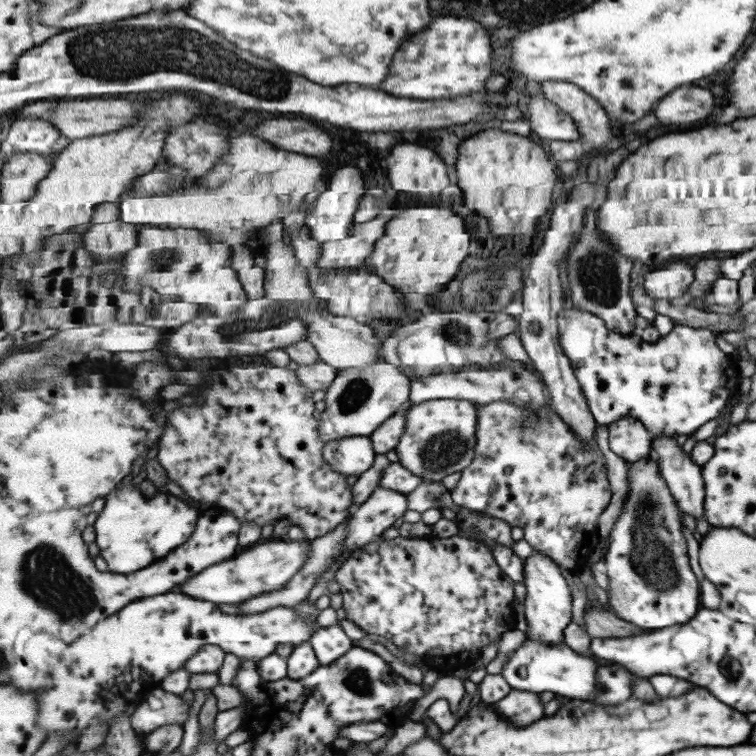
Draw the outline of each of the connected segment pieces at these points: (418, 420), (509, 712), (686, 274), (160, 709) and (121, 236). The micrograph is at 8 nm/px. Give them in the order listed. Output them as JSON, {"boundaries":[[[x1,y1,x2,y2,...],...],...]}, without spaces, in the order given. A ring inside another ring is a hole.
{"boundaries":[[[441,399,415,404,407,411,405,435,395,450,399,462,428,482,442,481,450,474,462,472,475,460,475,448,478,442,477,424,479,424,479,404,477,402,461,399]],[[515,689,506,698,494,704,494,710,498,710,501,717,505,717,509,723,517,727,527,727,546,714,539,694]],[[671,264,669,268,665,267,647,273,644,287,648,298,668,300,685,294,690,282,694,280,694,265]],[[161,686,148,692,140,702,140,708,131,716,137,733,151,734,157,727,169,724,183,726,190,705,181,695,175,695]],[[120,222,95,224,85,232,85,248,97,261,119,260,139,243,140,226]]]}

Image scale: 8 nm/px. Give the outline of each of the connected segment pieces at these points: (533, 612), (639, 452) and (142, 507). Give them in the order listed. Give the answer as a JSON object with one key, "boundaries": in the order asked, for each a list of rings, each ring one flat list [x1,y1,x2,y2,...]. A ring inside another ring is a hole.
{"boundaries":[[[533,552,525,559,525,586,524,612,529,622,526,638,550,646,566,644,565,632,574,621,574,596,572,587,561,572,561,566,543,552]],[[621,417,607,426,610,450,629,464,652,457,654,436,637,417]],[[131,484,119,486,105,499,106,504,93,524,96,534,95,542,100,549,99,554,106,559,109,570,117,572,117,574,131,574,131,572,143,570,143,568,151,566,153,562,165,558,175,548,183,546,191,538,191,534,195,532,197,520,199,520,204,509,193,506,193,504,189,504,189,502,185,502,185,500,165,491,158,490,153,497,144,496,139,487]]]}

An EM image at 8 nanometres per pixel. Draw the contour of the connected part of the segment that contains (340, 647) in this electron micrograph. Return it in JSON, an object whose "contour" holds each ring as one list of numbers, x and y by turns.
{"contour":[[338,623,328,628,319,628,310,644,322,666,333,664,354,648,353,641]]}

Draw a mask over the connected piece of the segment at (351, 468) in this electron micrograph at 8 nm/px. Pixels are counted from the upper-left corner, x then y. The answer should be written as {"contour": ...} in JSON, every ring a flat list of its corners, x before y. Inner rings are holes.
{"contour":[[355,436,331,441,325,444,325,459,343,475,361,476,369,467,373,467,377,451,373,449,373,440,367,436]]}

